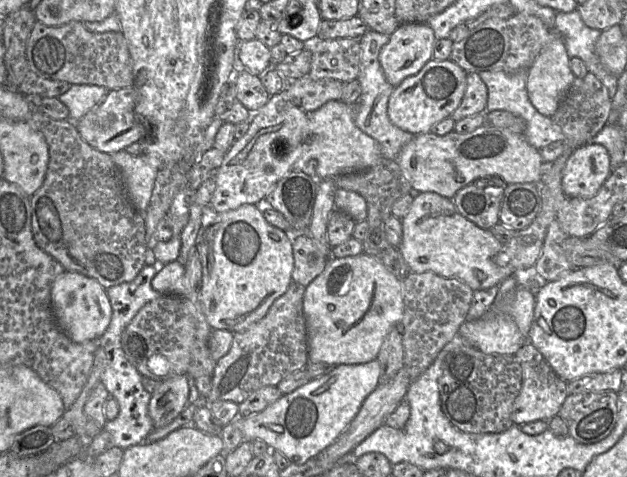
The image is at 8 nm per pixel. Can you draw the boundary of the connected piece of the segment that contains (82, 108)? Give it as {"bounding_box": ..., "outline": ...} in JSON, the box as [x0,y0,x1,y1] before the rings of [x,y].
{"bounding_box":[58,84,109,123],"outline":[[[73,84],[58,99],[69,109],[69,122],[76,123],[93,107],[99,105],[102,97],[109,91],[102,86]]]}

